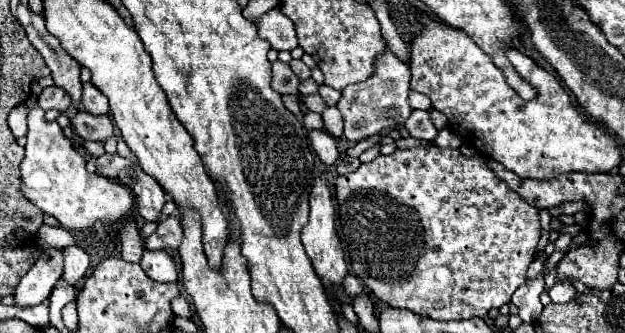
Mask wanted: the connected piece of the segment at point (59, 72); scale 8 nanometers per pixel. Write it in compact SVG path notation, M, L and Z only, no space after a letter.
M30 22L30 24L22 24L22 26L24 26L32 46L42 54L46 66L50 68L54 84L64 88L72 96L72 104L78 110L84 110L80 64L60 46L60 40L46 30L44 22Z

